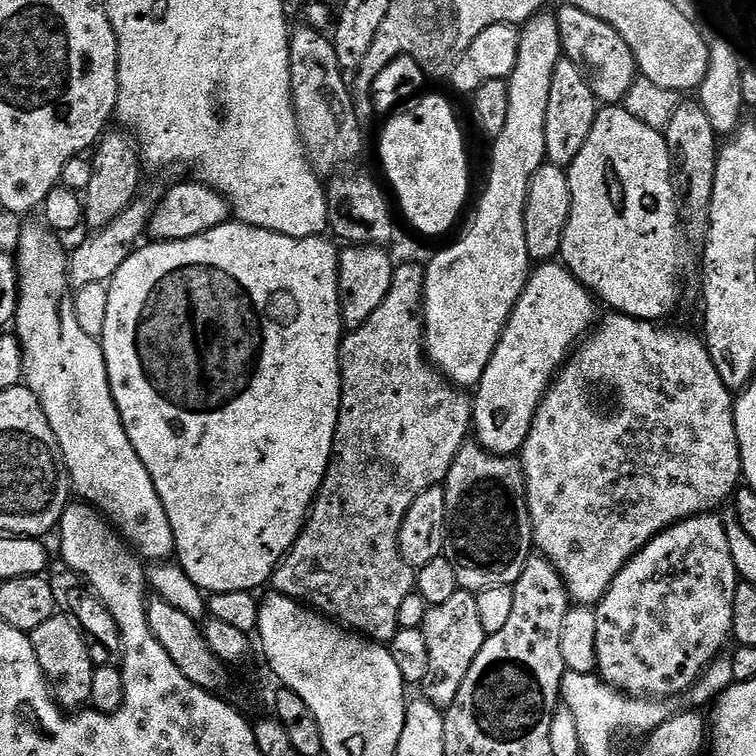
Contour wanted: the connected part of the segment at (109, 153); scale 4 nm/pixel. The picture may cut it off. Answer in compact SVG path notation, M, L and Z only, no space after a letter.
M109 131L101 136L90 156L94 178L90 178L90 186L83 192L82 199L84 224L92 230L112 222L122 210L132 205L132 201L137 199L139 193L136 191L140 188L142 157L135 139L127 131L119 131Z

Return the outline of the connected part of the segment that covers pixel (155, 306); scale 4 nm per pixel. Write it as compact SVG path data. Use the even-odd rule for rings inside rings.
M229 222L217 228L206 230L194 238L148 242L148 245L145 243L143 246L137 247L132 256L126 258L126 262L122 262L122 266L112 275L108 284L110 307L106 309L106 330L102 337L102 347L106 358L106 370L108 371L112 397L118 406L122 426L130 438L130 446L134 446L138 458L142 458L142 466L146 466L146 470L150 474L150 478L154 482L154 490L158 490L158 498L162 498L166 518L170 518L170 530L174 534L174 542L176 543L175 559L184 567L188 577L208 594L229 592L230 590L252 592L271 581L272 573L275 572L277 564L292 549L292 543L300 536L300 532L304 528L304 522L307 520L309 512L312 511L313 503L320 492L328 463L332 457L332 443L334 442L334 434L338 426L338 414L340 413L340 342L346 329L340 317L340 291L338 290L340 258L338 248L335 248L337 245L331 239L328 239L329 241L324 239L328 238L319 235L299 240L298 238L284 236L280 232L271 232L265 228L251 228L249 224Z

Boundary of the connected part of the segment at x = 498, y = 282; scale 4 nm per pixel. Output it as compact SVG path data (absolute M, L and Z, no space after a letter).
M548 10L530 17L520 28L518 62L508 77L510 111L502 134L494 137L492 173L480 196L476 217L468 233L457 244L444 248L424 268L424 346L426 355L453 384L468 390L479 384L490 358L500 341L502 330L522 294L530 275L530 261L526 250L524 207L528 197L530 178L546 160L546 105L550 103L550 78L554 66L562 59L558 22Z

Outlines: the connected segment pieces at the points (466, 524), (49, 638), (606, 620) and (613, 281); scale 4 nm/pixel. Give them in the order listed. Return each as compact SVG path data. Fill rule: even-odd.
M479 442L465 443L458 450L442 485L446 494L446 535L442 555L454 566L461 589L470 593L490 590L494 586L511 588L522 574L528 557L533 555L532 519L524 487L524 465L516 456L495 456Z
M63 614L52 616L38 630L30 633L34 654L38 654L38 662L48 680L48 687L53 700L64 710L80 710L91 701L90 682L94 667L90 658L90 650L86 646L84 632L74 622L74 618Z
M704 512L701 516L691 516L685 520L679 520L677 524L670 525L665 532L659 532L655 538L610 582L610 586L605 590L604 597L599 604L595 605L596 622L598 632L594 634L596 643L596 669L599 677L608 684L609 688L616 688L617 691L627 693L633 698L668 698L664 696L676 696L679 692L684 692L704 671L708 668L708 663L719 654L724 648L724 643L729 643L732 635L732 619L734 618L734 590L738 583L734 558L730 558L730 542L726 538L723 519L712 512Z
M624 106L601 107L594 118L594 130L590 130L590 138L586 138L586 146L582 146L578 158L574 158L574 162L566 171L572 201L570 202L570 218L566 222L566 234L562 234L559 263L569 268L574 278L578 278L578 282L582 282L589 292L602 300L604 298L612 312L620 312L623 316L633 316L639 320L663 321L663 316L670 315L680 304L680 279L684 276L684 236L686 237L674 183L672 151L668 149L668 142L664 138L663 131L659 128L651 128L646 122L639 121Z

